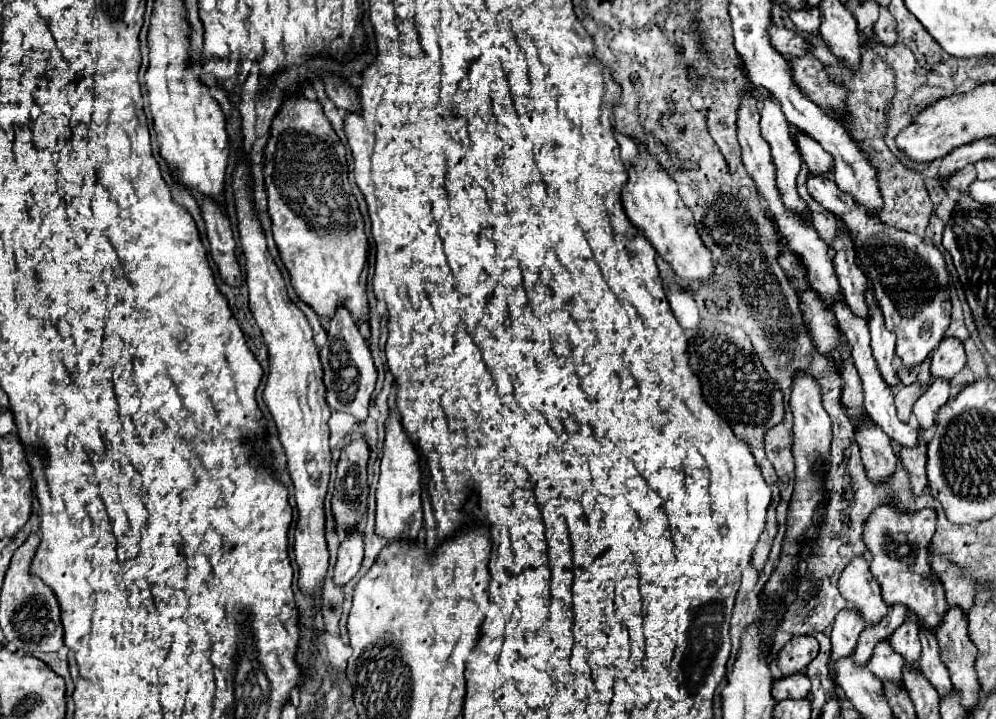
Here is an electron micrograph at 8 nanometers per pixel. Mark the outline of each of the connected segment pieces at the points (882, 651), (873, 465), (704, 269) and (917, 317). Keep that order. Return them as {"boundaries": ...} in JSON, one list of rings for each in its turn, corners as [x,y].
{"boundaries":[[[[884,641],[878,643],[868,665],[874,677],[880,679],[882,683],[890,681],[890,683],[898,683],[898,687],[904,687],[902,683],[904,659],[890,647],[890,643],[884,643]]],[[[868,421],[868,425],[864,423],[856,427],[856,441],[862,449],[866,475],[876,483],[886,483],[894,475],[898,463],[890,447],[890,437],[872,421]]],[[[636,141],[638,145],[638,157],[628,167],[628,183],[622,189],[622,203],[628,219],[632,225],[636,225],[646,239],[652,243],[656,253],[672,265],[678,277],[682,279],[696,279],[696,281],[708,281],[712,277],[712,259],[710,251],[706,251],[694,219],[692,211],[684,205],[684,201],[678,195],[678,187],[666,173],[666,169],[646,151],[646,145]]],[[[810,175],[806,187],[824,209],[850,227],[858,267],[862,267],[866,277],[872,281],[888,331],[896,333],[896,355],[906,367],[920,365],[928,353],[938,347],[950,325],[950,285],[944,255],[922,237],[894,229],[882,223],[876,215],[862,211],[862,207],[858,207],[858,203],[854,203],[846,191],[840,191],[828,177]]]]}

